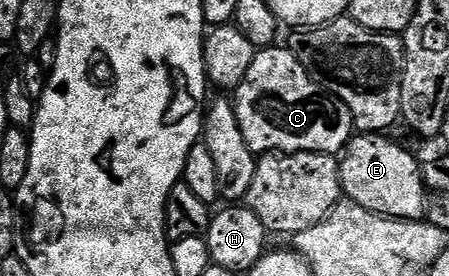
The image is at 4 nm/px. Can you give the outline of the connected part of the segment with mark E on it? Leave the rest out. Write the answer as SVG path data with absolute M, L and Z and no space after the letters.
M368 133L355 136L346 146L338 166L343 194L381 217L421 221L426 216L428 200L428 190L422 182L422 165L404 146L388 138L386 135Z

